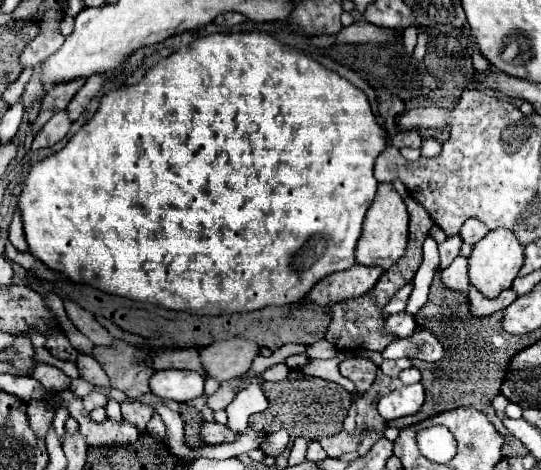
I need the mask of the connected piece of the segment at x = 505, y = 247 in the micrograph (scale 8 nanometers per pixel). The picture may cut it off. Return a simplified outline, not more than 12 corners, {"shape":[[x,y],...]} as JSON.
{"shape":[[490,230],[468,258],[470,282],[492,298],[512,286],[524,246]]}

